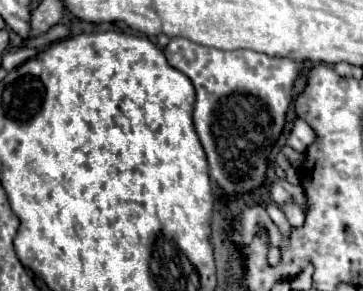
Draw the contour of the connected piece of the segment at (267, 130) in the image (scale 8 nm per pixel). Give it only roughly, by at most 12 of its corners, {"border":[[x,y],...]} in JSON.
{"border":[[184,37],[194,127],[228,195],[262,185],[300,65]]}

